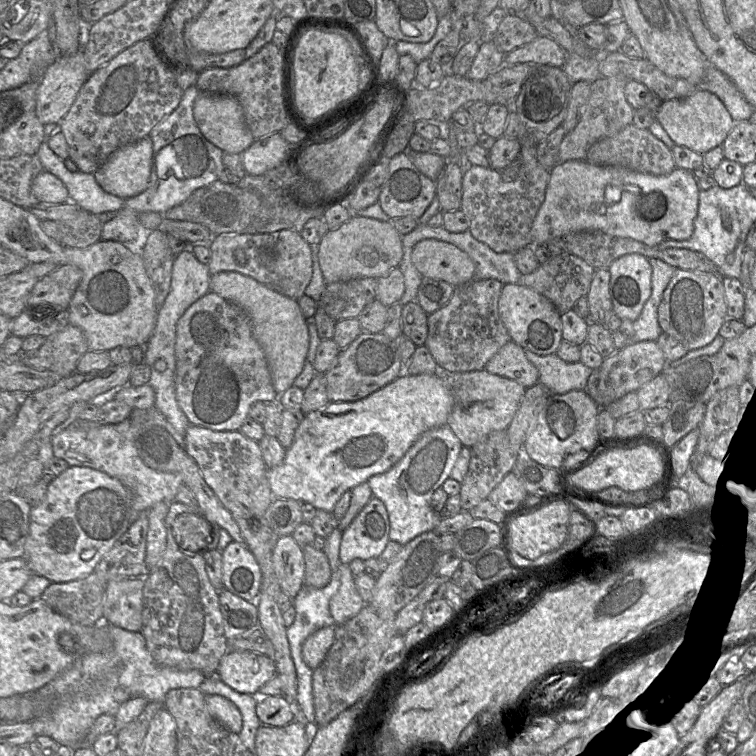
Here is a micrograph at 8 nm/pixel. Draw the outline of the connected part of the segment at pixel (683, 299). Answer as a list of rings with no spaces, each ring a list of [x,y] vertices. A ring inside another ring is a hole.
[[[676,269],[658,307],[658,322],[665,332],[680,341],[687,351],[709,345],[728,318],[724,285],[720,275]]]

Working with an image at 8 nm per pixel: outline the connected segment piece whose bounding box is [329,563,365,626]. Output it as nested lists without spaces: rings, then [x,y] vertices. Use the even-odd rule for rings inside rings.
[[[341,563],[339,567],[341,583],[329,602],[330,614],[336,626],[355,617],[365,606],[364,601],[356,589],[354,575],[349,569],[349,566]]]

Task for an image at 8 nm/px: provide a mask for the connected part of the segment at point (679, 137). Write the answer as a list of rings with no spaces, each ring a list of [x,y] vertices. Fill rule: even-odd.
[[[698,89],[685,98],[663,101],[657,120],[676,145],[700,154],[723,145],[735,123],[723,102],[705,89]]]

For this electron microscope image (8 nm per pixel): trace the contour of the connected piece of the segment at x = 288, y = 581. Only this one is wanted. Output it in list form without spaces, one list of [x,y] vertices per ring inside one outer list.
[[[292,535],[275,541],[272,563],[282,592],[293,600],[304,585],[305,561],[302,548]]]

